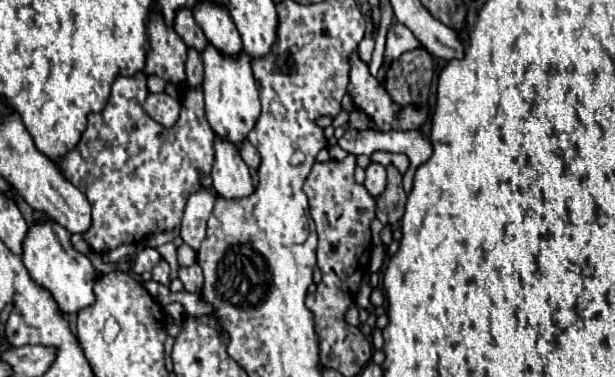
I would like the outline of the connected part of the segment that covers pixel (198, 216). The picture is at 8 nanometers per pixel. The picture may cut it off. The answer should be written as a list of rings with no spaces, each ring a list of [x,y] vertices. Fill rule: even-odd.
[[[202,189],[200,193],[194,193],[188,199],[188,205],[182,217],[180,237],[192,249],[198,249],[202,239],[206,237],[206,221],[212,213],[212,205],[214,205],[214,193],[208,189]]]

